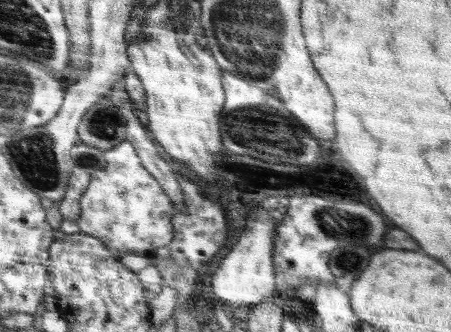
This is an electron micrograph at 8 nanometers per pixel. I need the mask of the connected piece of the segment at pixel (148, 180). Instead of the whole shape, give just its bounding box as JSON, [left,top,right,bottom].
[76,140,174,258]

